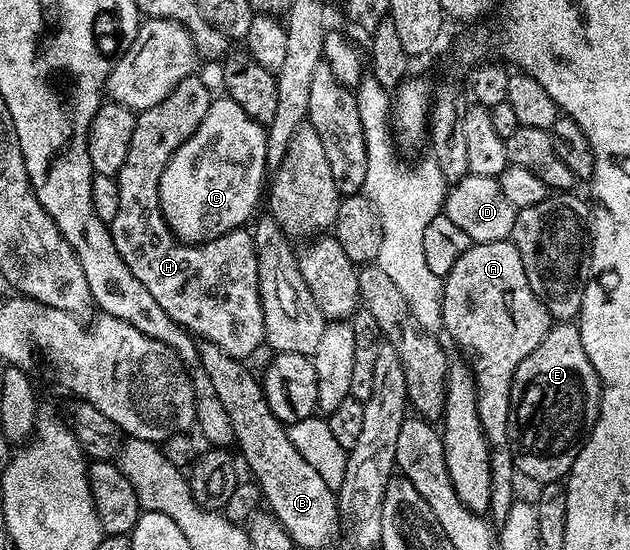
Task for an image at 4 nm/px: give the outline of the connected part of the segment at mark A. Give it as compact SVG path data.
M509 240L490 241L489 243L473 243L466 249L466 253L462 253L462 257L458 257L458 261L454 264L454 269L450 269L450 273L443 276L444 296L442 297L442 327L448 335L464 350L463 358L467 360L472 368L472 374L476 377L476 396L478 397L478 419L482 425L482 433L488 442L488 452L490 453L490 473L492 474L492 492L490 493L490 519L493 524L501 525L506 521L506 515L510 513L514 502L516 487L512 482L518 479L516 469L516 457L514 454L513 444L510 442L510 436L513 434L512 426L512 378L518 369L518 365L522 365L522 361L526 361L526 357L530 357L530 353L534 353L534 349L538 349L538 345L542 345L542 337L546 337L546 333L554 326L554 320L551 313L546 309L546 305L542 305L542 301L534 293L534 289L530 289L530 281L526 281L526 269L522 269L522 257L518 253L518 249Z

